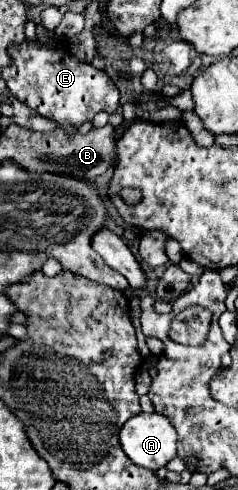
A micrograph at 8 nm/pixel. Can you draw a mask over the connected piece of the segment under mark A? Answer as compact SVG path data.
M159 412L129 418L119 432L119 442L133 464L149 470L159 470L177 456L177 430Z

